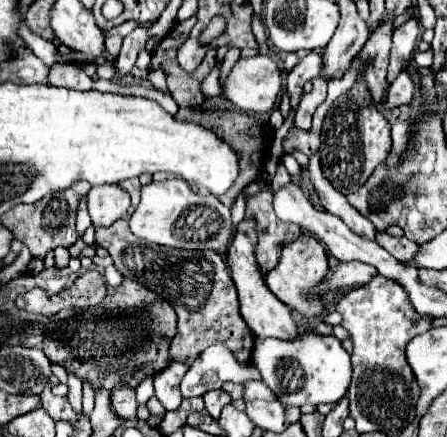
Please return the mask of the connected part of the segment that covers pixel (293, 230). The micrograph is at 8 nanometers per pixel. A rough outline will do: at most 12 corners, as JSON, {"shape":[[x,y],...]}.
{"shape":[[272,191],[246,201],[256,221],[256,259],[262,273],[276,267],[280,251],[302,231],[272,209]]}

